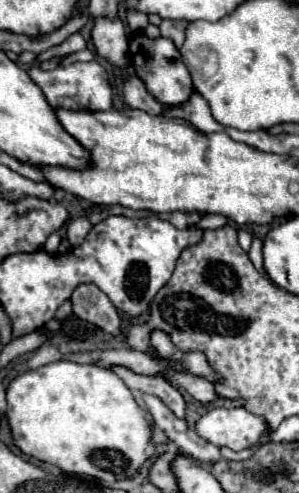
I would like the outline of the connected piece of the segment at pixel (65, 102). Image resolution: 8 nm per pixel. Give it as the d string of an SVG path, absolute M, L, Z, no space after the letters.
M76 61L52 71L44 71L40 69L40 65L32 65L28 75L42 89L42 93L46 95L46 101L52 107L90 109L90 111L108 111L112 107L112 87L108 81L108 73L98 61L90 61L90 63Z

